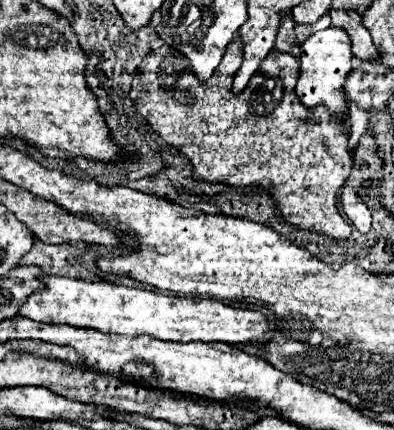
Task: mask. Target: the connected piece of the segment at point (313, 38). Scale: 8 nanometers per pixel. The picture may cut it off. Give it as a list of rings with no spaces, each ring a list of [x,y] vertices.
[[[328,27],[324,31],[316,31],[300,45],[300,77],[296,83],[296,95],[306,107],[324,105],[332,111],[332,117],[348,119],[350,101],[346,99],[344,83],[352,71],[352,53],[350,53],[350,37],[344,29]]]

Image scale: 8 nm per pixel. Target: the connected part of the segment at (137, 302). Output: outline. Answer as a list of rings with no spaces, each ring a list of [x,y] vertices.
[[[44,275],[44,289],[32,293],[18,315],[38,323],[72,325],[84,329],[98,329],[102,333],[116,335],[152,335],[164,341],[188,343],[188,341],[222,341],[222,343],[246,343],[262,341],[268,337],[270,327],[260,311],[234,309],[218,299],[188,299],[178,295],[162,295],[148,289],[130,289],[106,281],[88,283],[82,279]]]

